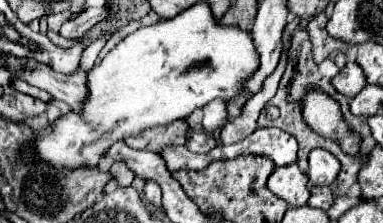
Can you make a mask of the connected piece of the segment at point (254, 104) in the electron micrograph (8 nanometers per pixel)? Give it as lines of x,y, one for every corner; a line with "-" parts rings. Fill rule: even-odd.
287,53
281,56
279,66
275,68
273,76
269,76
269,80
263,82
261,92
257,92
257,96
253,96
253,98
247,102
243,114
241,114
237,120
225,124
225,128
223,128
223,132
221,132
221,142
223,142
223,144
235,144
235,142
247,138
247,136
257,128
259,112
261,112
261,108
275,96
277,86
279,86
279,80
281,80
281,76
283,76
283,72
285,72
285,66
287,66
287,58

